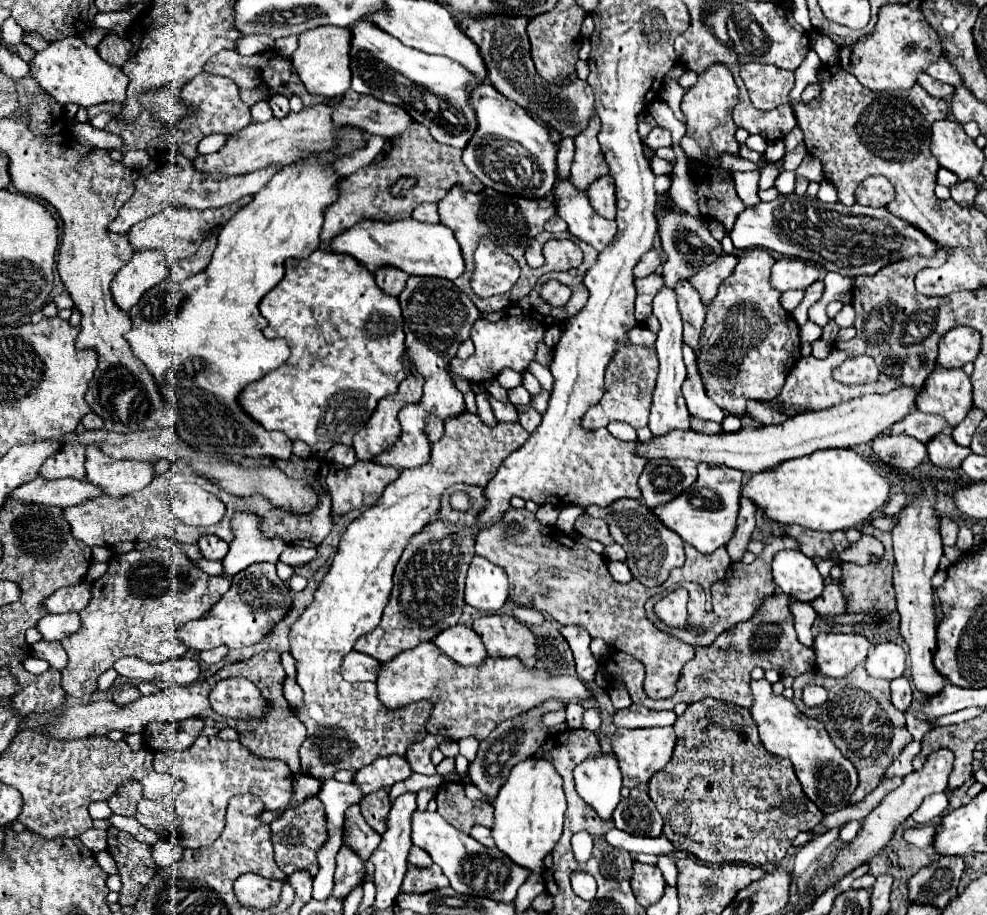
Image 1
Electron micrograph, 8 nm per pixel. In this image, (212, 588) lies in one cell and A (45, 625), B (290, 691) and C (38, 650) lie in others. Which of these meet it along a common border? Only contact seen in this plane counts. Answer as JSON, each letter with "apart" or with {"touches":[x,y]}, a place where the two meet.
{"A":{"touches":[75,631]},"B":"apart","C":{"touches":[66,655]}}

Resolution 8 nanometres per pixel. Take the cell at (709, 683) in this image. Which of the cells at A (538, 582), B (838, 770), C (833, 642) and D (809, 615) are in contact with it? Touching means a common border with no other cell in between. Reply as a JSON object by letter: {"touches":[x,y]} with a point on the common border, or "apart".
{"A":{"touches":[676,682]},"B":{"touches":[751,693]},"C":{"touches":[815,658]},"D":{"touches":[793,618]}}

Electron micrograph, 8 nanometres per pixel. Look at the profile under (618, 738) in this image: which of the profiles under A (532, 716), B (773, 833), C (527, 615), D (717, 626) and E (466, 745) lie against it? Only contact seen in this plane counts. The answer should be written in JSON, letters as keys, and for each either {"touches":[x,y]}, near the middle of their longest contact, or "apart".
{"A":"apart","B":{"touches":[671,754]},"C":"apart","D":"apart","E":"apart"}

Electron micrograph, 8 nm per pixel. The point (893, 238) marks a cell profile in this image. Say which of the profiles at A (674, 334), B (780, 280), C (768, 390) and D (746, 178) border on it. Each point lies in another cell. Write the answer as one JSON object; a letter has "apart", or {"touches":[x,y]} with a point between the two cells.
{"A":"apart","B":{"touches":[806,261]},"C":{"touches":[757,248]},"D":{"touches":[754,204]}}

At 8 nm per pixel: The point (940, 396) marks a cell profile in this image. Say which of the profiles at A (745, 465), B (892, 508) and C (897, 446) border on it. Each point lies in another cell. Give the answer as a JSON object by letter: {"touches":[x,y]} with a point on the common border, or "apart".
{"A":{"touches":[915,399]},"B":"apart","C":"apart"}

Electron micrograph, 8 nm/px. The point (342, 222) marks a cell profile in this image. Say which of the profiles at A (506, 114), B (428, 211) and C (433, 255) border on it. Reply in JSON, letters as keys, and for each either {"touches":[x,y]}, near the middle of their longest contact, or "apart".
{"A":{"touches":[470,170]},"B":{"touches":[422,203]},"C":{"touches":[368,219]}}

